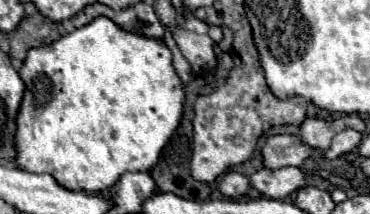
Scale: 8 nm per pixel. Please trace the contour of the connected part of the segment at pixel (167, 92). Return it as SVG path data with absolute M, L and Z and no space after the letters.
M96 17L96 21L90 21L88 25L64 35L62 39L50 43L50 45L40 45L28 51L24 65L20 69L20 79L26 85L26 93L22 99L22 107L20 113L16 117L16 163L24 169L24 171L46 171L50 173L62 187L72 189L72 191L86 191L86 193L100 193L104 189L114 187L120 177L128 171L150 171L158 157L160 151L164 149L164 145L168 143L168 139L174 135L174 131L178 129L180 121L182 121L182 113L184 113L184 87L182 81L172 65L172 53L170 49L164 45L164 41L156 41L152 37L140 37L138 33L128 33L124 29L120 29L112 19L108 17Z

